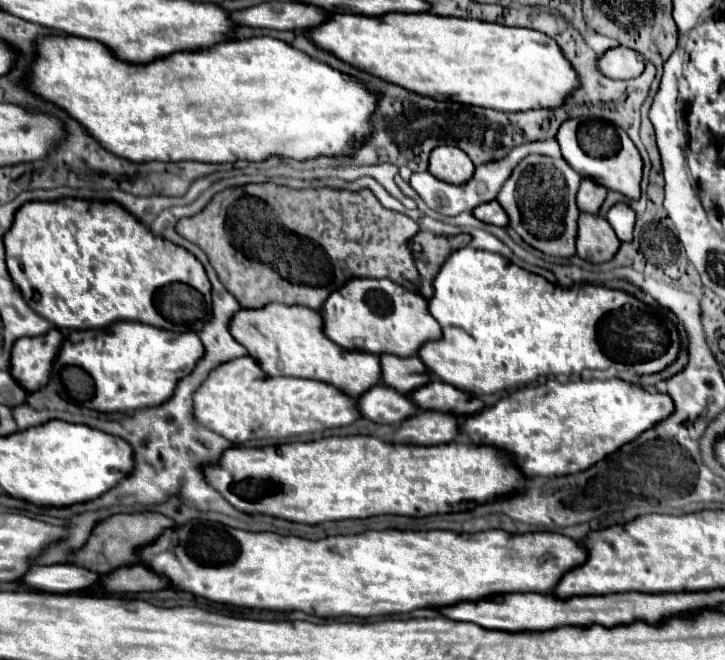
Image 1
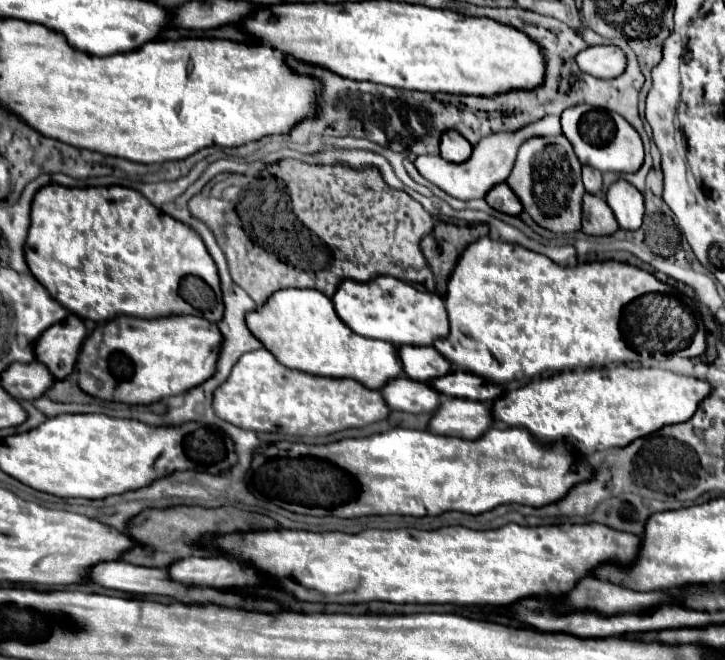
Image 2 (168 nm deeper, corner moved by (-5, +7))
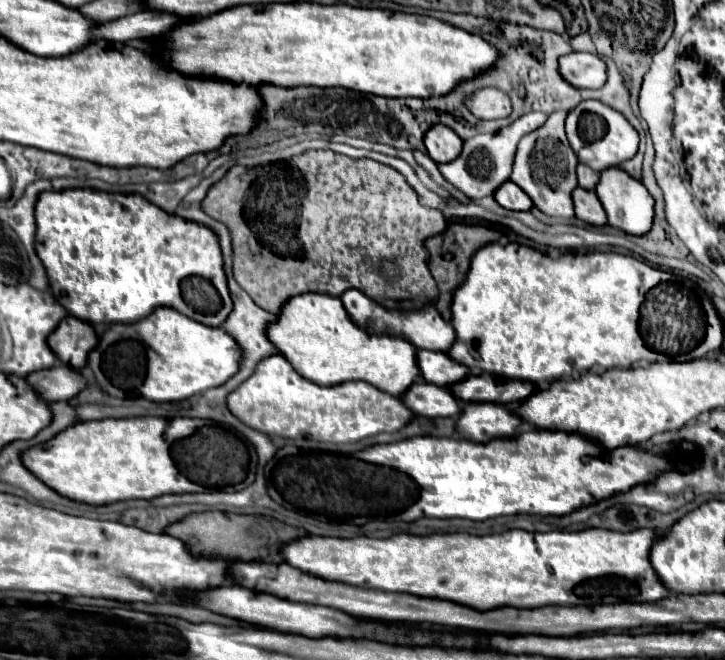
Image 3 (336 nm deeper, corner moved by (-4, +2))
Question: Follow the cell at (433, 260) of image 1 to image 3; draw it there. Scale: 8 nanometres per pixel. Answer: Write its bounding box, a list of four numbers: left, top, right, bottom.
[426,224,500,322]

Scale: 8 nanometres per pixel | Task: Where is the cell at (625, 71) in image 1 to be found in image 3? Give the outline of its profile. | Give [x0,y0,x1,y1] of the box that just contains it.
[558,52,606,88]

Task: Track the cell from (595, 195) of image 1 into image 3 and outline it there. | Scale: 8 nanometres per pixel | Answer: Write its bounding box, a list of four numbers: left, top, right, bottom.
[576,164,600,190]

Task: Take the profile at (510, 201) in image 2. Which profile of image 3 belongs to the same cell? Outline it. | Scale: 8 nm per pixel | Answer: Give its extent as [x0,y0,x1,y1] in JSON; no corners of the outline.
[494,180,532,210]

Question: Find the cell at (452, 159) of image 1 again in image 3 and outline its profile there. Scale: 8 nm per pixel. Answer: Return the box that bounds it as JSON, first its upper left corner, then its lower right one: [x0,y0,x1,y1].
[424,124,462,164]

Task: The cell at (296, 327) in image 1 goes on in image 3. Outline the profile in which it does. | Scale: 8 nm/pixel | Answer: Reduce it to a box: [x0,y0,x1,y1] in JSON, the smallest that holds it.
[270,294,420,396]

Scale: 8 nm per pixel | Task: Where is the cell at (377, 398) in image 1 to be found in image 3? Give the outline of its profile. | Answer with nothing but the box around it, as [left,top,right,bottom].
[402,382,462,416]

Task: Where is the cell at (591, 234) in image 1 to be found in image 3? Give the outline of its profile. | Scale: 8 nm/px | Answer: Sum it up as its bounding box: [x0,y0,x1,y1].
[572,188,606,226]

